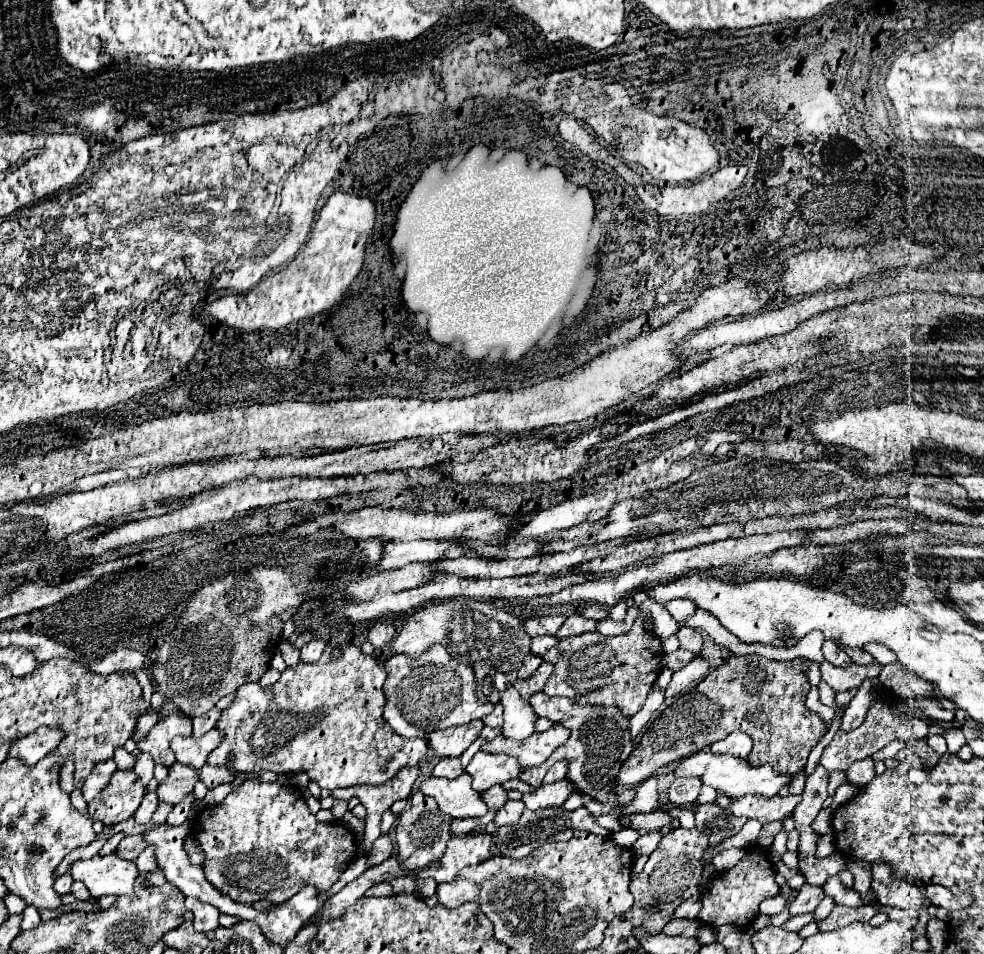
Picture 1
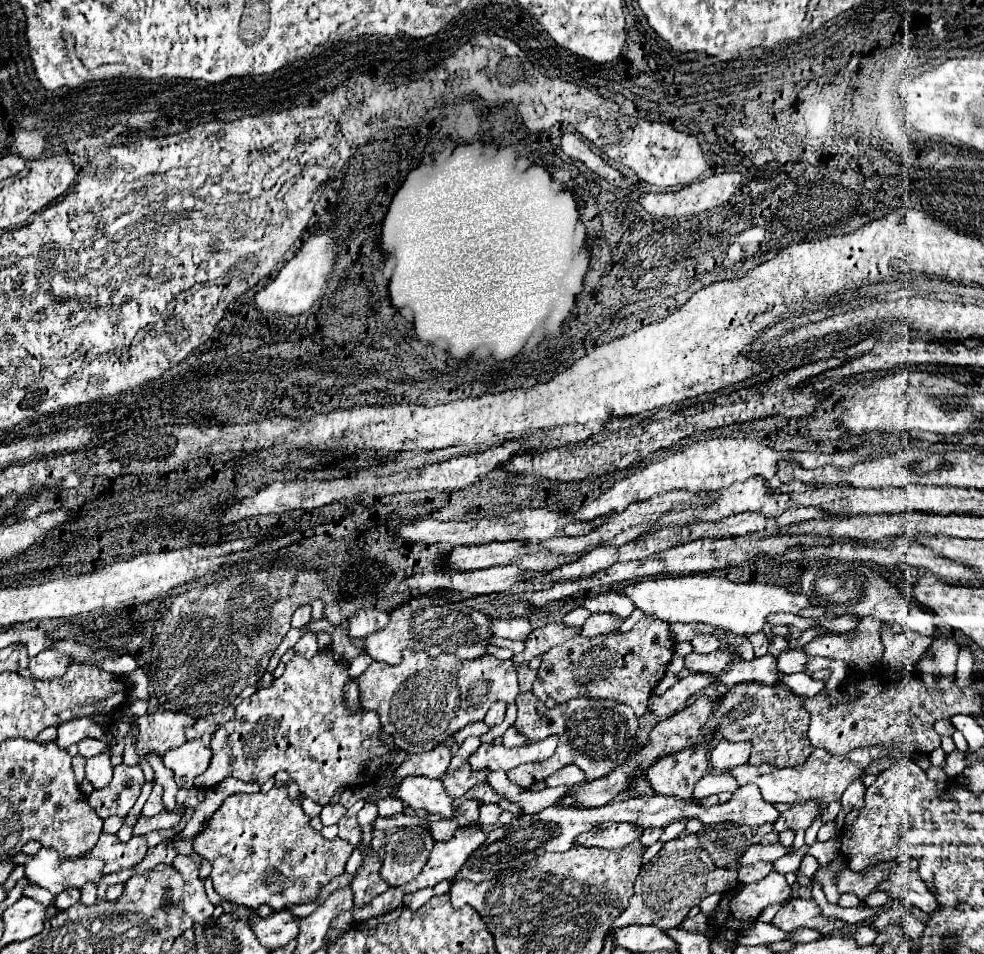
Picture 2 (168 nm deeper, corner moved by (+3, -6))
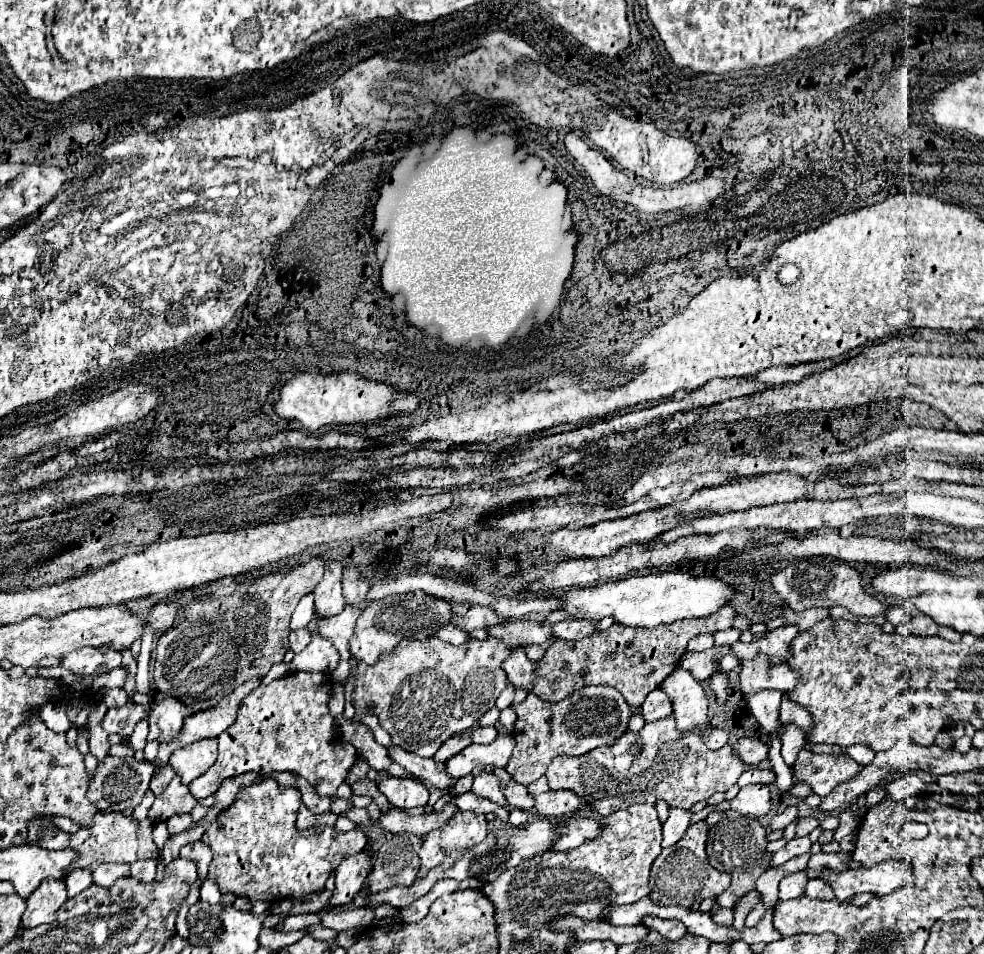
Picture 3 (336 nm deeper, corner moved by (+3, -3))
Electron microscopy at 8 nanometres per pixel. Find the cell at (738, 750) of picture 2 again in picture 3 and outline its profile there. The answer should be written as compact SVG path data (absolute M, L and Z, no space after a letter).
M740 738L734 744L734 750L736 750L736 754L742 758L742 762L746 766L756 766L758 762L768 758L766 742L758 740L758 738Z

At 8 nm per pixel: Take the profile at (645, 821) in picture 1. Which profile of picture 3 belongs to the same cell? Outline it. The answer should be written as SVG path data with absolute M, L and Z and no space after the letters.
M574 814L568 818L568 824L560 828L560 836L556 836L556 844L552 844L550 850L554 852L572 850L572 848L578 848L584 840L596 838L598 834L600 834L600 824L596 820Z

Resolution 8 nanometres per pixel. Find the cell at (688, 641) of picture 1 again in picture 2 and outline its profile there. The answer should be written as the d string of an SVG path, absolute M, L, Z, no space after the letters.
M696 635L690 643L696 653L712 653L720 647L718 635Z

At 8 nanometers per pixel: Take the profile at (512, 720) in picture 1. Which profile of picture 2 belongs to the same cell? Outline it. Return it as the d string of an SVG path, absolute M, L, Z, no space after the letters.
M404 651L404 659L400 665L388 665L380 661L372 661L370 667L358 677L360 687L360 705L364 709L372 709L378 713L384 731L394 739L396 747L406 753L424 753L446 741L450 735L466 727L468 723L482 721L488 707L496 701L514 703L518 691L516 669L510 661L500 661L496 657L484 655L470 661L460 661L454 655L438 655L430 657L424 651Z

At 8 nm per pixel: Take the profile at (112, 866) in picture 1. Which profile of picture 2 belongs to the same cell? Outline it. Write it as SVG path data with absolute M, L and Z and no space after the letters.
M40 849L32 857L18 853L14 855L12 863L24 865L30 883L40 885L54 895L70 887L82 887L86 881L100 885L104 877L104 863L100 863L100 859L58 859L58 853L52 849Z

